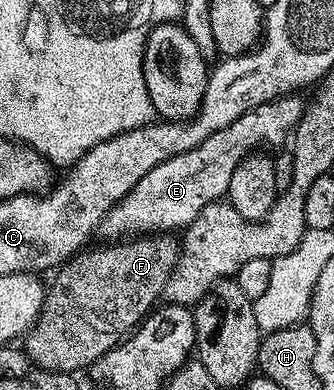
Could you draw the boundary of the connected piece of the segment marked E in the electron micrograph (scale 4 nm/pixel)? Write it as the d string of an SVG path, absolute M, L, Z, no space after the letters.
M294 94L291 96L280 96L277 100L269 100L266 104L260 104L255 106L252 112L244 112L239 118L235 118L235 122L231 122L231 126L223 126L223 130L219 130L215 134L211 134L203 142L199 142L199 146L195 150L187 150L183 154L175 154L170 160L164 160L159 162L159 166L155 166L155 170L147 170L147 174L143 174L143 178L139 178L139 182L133 189L126 194L121 201L119 201L116 206L114 206L109 213L106 214L101 220L101 227L99 229L100 235L105 235L104 238L109 242L117 242L122 238L132 238L138 234L173 234L176 233L176 228L178 230L184 230L189 227L189 223L192 222L202 210L207 207L207 205L214 202L220 201L222 197L228 193L229 187L231 186L231 174L235 174L235 166L239 166L239 162L243 162L245 157L250 155L251 150L256 144L281 144L290 139L291 133L296 129L298 122L301 121L301 115L305 113L307 104L300 95Z

